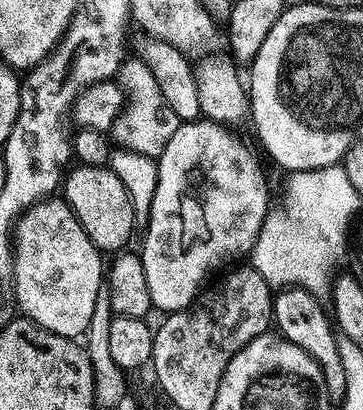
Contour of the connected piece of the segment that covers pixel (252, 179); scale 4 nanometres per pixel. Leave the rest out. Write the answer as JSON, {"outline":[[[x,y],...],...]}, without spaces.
{"outline":[[[182,122],[156,160],[157,188],[139,254],[147,273],[147,289],[151,289],[151,301],[158,312],[182,311],[197,298],[206,282],[204,279],[216,267],[232,264],[236,255],[248,256],[257,244],[265,216],[270,214],[265,175],[252,153],[229,131],[232,130],[219,123]]]}

